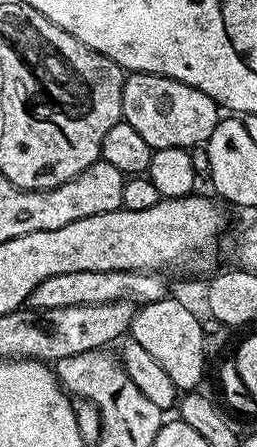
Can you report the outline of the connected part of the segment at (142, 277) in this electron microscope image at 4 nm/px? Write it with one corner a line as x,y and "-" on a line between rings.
80,270
76,274
56,274
36,290
32,290
28,301
29,307
40,310
56,310
58,306
88,306
103,304
113,300
133,300
143,304
151,304
157,300
167,299
165,275
156,272
97,272
96,270

